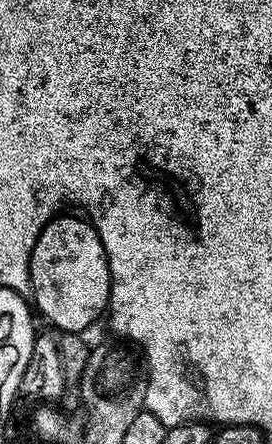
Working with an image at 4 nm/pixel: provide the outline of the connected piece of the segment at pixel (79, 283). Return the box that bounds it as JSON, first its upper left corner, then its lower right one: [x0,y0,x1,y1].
[29,215,111,335]

